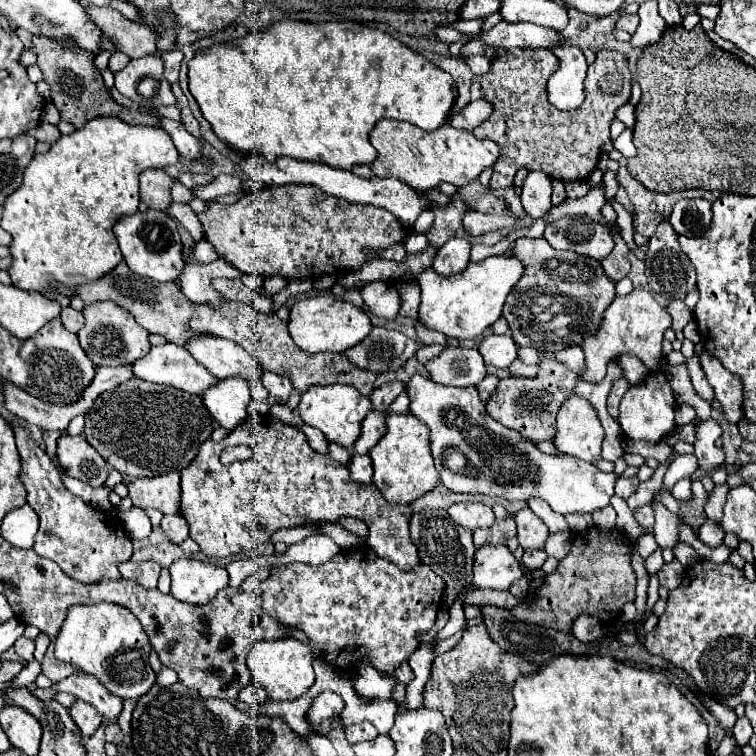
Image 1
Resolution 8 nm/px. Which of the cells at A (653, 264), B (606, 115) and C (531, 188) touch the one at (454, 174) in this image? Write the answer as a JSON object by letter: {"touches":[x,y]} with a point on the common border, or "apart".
{"A":"apart","B":{"touches":[492,141]},"C":"apart"}

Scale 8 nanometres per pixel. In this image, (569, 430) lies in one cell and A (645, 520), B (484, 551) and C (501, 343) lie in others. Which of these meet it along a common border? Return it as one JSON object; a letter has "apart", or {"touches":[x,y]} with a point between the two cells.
{"A":"apart","B":"apart","C":"apart"}

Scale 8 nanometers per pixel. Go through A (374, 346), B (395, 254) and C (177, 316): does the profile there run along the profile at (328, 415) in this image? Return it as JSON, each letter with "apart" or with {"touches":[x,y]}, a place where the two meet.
{"A":"apart","B":"apart","C":{"touches":[340,383]}}

